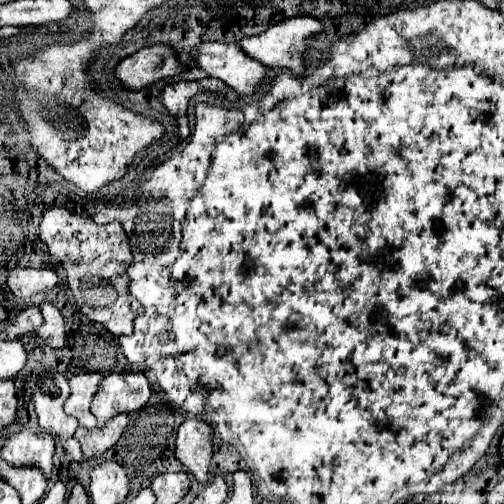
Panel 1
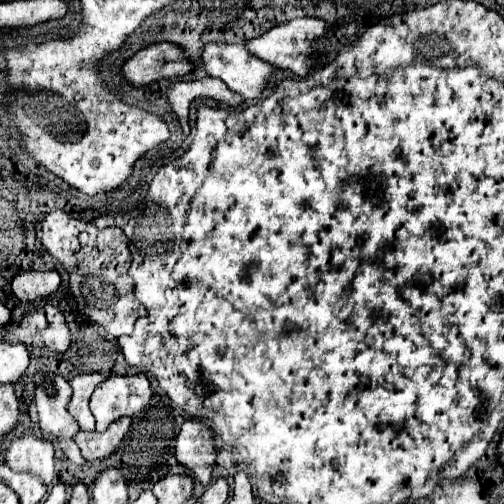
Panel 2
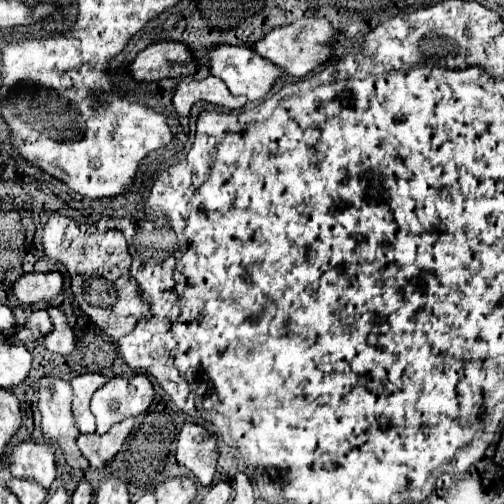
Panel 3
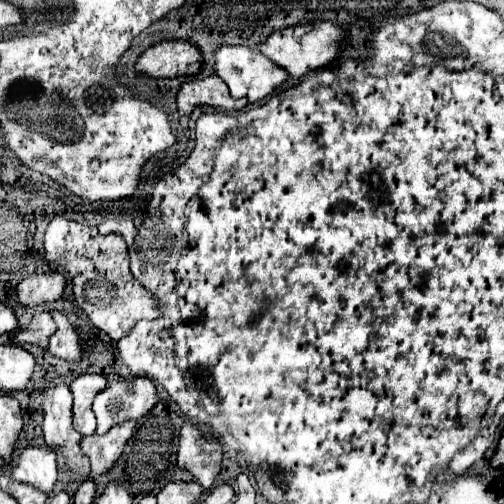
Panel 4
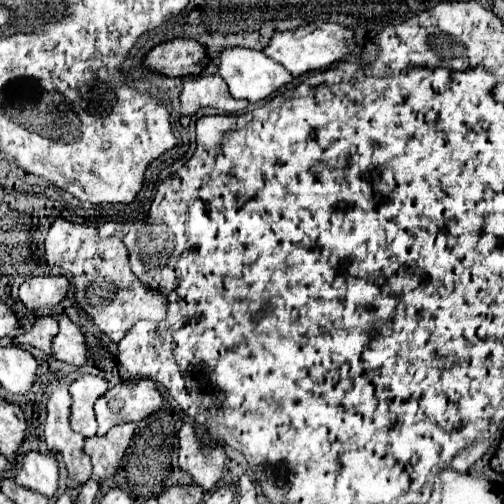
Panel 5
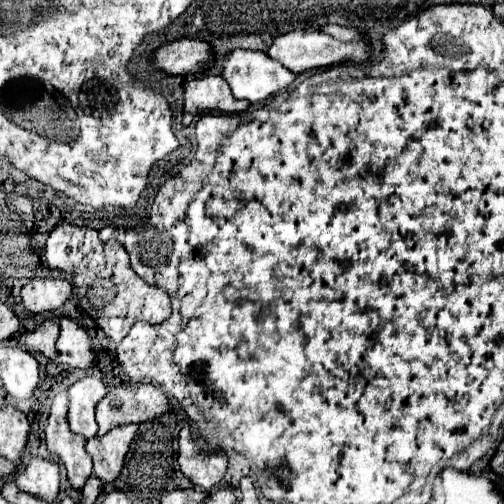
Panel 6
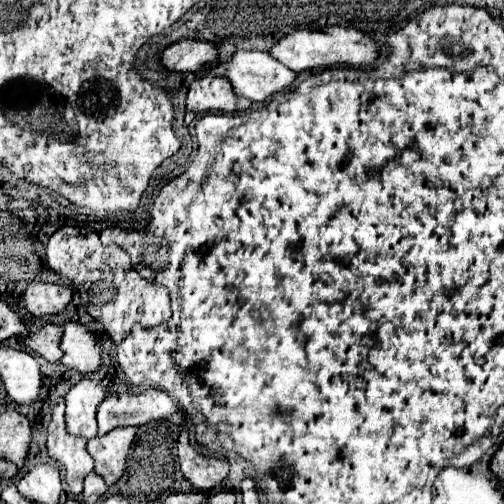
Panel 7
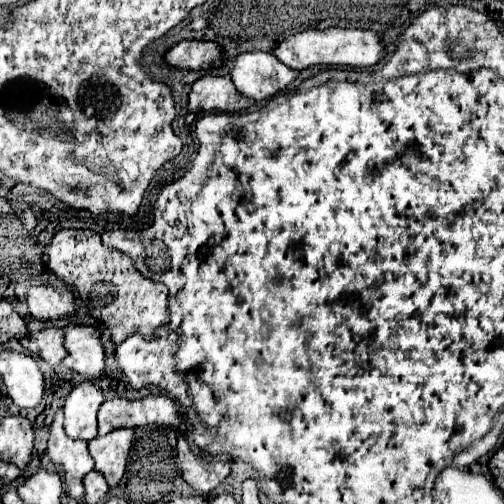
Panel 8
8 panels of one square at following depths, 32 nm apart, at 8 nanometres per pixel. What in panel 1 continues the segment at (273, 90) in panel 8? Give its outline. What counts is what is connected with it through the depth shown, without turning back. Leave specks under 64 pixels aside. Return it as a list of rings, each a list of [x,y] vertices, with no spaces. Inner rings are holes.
[[[202,42],[192,48],[190,58],[208,76],[222,80],[238,94],[254,94],[256,84],[268,70],[264,64],[248,58],[236,44],[228,42]]]

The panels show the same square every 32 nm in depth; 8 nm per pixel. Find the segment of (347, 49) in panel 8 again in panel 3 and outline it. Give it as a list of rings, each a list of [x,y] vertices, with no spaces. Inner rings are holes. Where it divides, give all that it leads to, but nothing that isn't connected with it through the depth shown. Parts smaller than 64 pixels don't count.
[[[300,18],[292,24],[270,30],[264,38],[250,44],[250,48],[256,50],[256,54],[270,60],[272,64],[276,64],[280,70],[284,70],[296,78],[304,78],[310,70],[314,70],[316,66],[320,66],[322,62],[326,62],[332,56],[330,42],[336,36],[336,32],[338,30],[334,30],[332,24],[324,18]]]

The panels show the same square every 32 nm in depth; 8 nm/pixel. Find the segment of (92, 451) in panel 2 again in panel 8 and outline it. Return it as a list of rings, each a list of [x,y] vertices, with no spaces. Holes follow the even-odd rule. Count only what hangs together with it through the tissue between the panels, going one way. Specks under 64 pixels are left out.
[[[118,428],[106,436],[96,436],[88,442],[90,456],[96,462],[96,472],[100,472],[110,486],[116,486],[126,470],[128,452],[132,446],[134,430],[132,428]]]

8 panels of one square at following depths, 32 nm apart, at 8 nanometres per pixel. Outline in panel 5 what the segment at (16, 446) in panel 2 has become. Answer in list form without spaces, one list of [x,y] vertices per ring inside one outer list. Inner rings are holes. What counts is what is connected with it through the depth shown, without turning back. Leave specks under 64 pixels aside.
[[[32,450],[24,454],[14,472],[16,484],[32,488],[48,498],[52,498],[58,488],[58,462],[56,456],[52,456],[52,452],[44,454]]]

